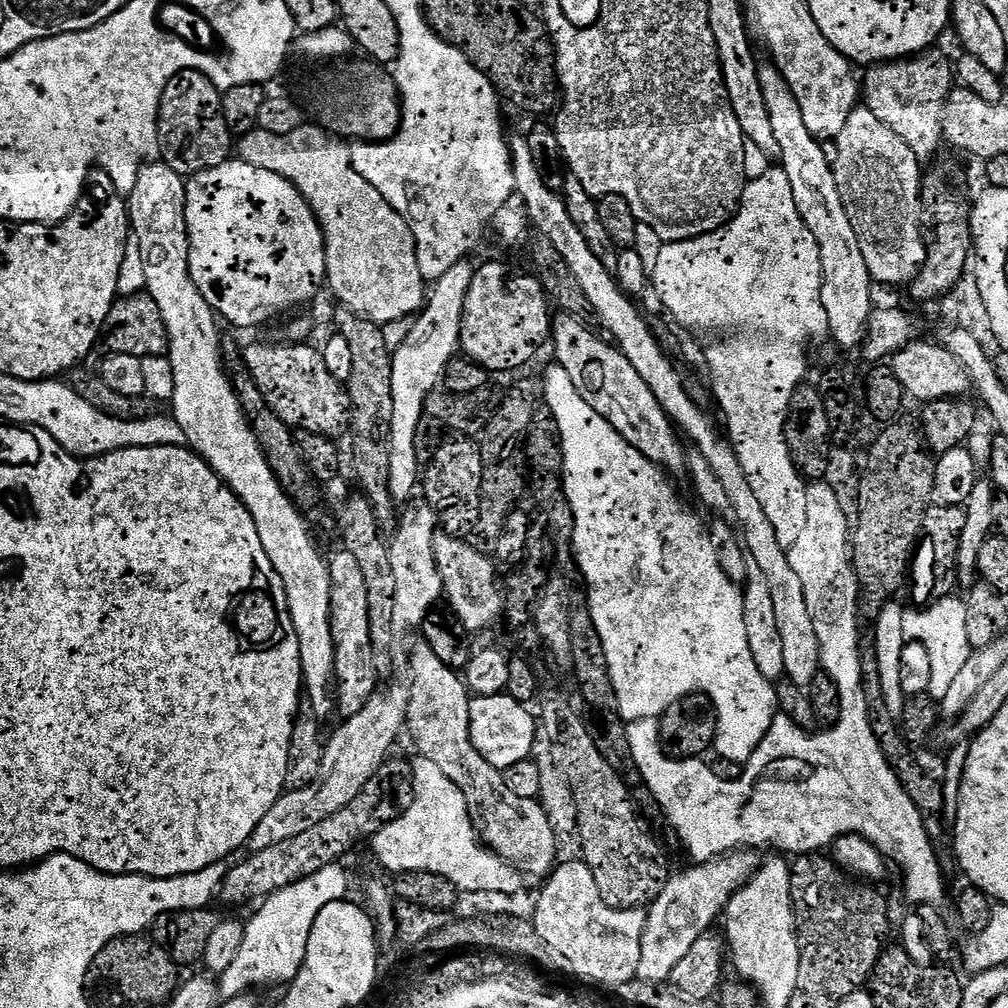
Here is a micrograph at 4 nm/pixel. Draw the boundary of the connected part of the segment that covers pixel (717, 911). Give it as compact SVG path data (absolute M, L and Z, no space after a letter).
M737 850L717 859L697 863L696 868L669 875L664 889L656 895L647 909L648 922L642 934L642 958L638 962L637 977L647 984L663 985L671 981L674 966L686 958L690 946L702 938L721 919L732 896L752 879L762 863L756 850Z

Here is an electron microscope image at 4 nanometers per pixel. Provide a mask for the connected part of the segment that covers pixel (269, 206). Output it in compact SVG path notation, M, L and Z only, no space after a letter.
M229 158L224 164L214 166L210 170L202 170L196 176L191 177L187 181L184 193L186 194L184 213L190 238L190 274L194 278L194 286L198 286L202 298L206 298L206 302L217 317L224 319L225 316L236 328L256 328L259 324L270 323L275 316L280 316L283 312L290 311L291 308L300 308L303 304L310 303L319 294L320 288L322 292L326 284L324 235L306 198L302 198L302 194L286 178L278 174L270 174L270 170L258 170L258 166L250 166L239 158Z

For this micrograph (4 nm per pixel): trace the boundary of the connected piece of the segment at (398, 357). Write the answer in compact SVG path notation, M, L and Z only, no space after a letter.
M471 259L450 266L442 278L438 278L427 293L424 306L412 320L412 329L406 342L392 354L392 393L394 394L394 414L390 426L390 474L388 489L393 501L408 502L413 499L412 491L417 491L422 480L422 466L414 450L414 434L425 419L424 403L427 396L437 391L444 379L444 371L451 360L457 359L462 330L462 314L466 306L466 294L470 294L470 282L476 268Z

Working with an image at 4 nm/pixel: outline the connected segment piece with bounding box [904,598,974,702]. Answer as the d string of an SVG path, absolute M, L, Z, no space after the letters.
M949 598L943 602L933 603L928 606L925 612L907 613L904 621L904 635L909 641L926 646L930 654L930 686L927 695L939 702L946 698L946 693L950 690L950 682L954 682L954 677L962 671L962 666L972 656L973 648L968 644L966 638L966 606L964 600Z

